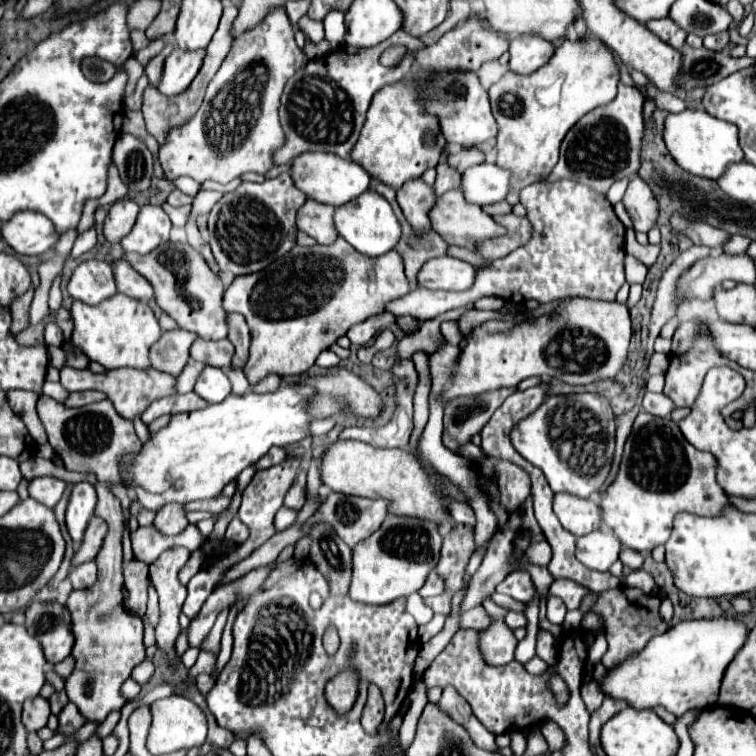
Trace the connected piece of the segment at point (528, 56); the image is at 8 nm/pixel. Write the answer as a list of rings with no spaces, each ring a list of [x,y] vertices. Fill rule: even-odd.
[[[518,35],[510,41],[510,69],[516,73],[532,73],[546,65],[556,47],[540,35]]]

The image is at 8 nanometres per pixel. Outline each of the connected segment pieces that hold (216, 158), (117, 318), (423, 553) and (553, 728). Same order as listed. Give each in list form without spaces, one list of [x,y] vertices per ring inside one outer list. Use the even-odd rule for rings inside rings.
[[[272,7],[270,13],[254,27],[240,33],[230,49],[230,55],[226,55],[224,63],[220,65],[214,79],[208,83],[206,97],[200,105],[200,109],[194,113],[192,119],[186,121],[186,125],[170,129],[166,143],[160,145],[160,163],[164,169],[164,177],[176,179],[176,177],[192,177],[198,183],[204,181],[216,181],[216,183],[230,183],[232,179],[254,171],[254,173],[266,173],[274,167],[274,153],[284,143],[284,131],[278,119],[278,103],[282,89],[286,81],[300,71],[308,63],[306,53],[296,45],[294,31],[288,21],[288,15],[284,7]]]
[[[116,293],[112,299],[106,299],[96,307],[86,305],[82,301],[74,301],[70,315],[74,321],[72,343],[90,361],[98,361],[106,369],[150,369],[150,345],[162,337],[162,329],[146,303]]]
[[[388,515],[382,527],[352,549],[350,597],[358,603],[386,605],[416,593],[440,557],[442,537],[438,525],[426,519]]]
[[[544,721],[540,729],[542,729],[542,735],[544,735],[544,737],[546,737],[546,741],[548,741],[550,751],[558,751],[558,749],[566,747],[564,731],[562,731],[554,721]]]

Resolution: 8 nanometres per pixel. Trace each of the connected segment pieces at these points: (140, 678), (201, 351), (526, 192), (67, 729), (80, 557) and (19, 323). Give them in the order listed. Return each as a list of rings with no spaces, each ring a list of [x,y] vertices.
[[[148,657],[138,667],[134,667],[134,671],[132,671],[132,679],[136,679],[140,685],[148,683],[152,675],[154,675],[154,665],[152,665],[152,661]]]
[[[196,339],[190,347],[190,357],[196,361],[204,361],[212,367],[228,367],[234,357],[234,345],[230,343],[230,339],[222,341]]]
[[[562,179],[558,183],[534,183],[520,191],[520,203],[528,209],[528,219],[534,227],[530,243],[518,247],[510,255],[492,261],[488,267],[476,271],[476,281],[468,291],[452,293],[452,291],[430,291],[430,289],[414,289],[408,295],[394,299],[386,305],[386,311],[392,315],[412,315],[420,321],[432,319],[450,309],[462,307],[466,303],[474,303],[480,297],[496,295],[508,303],[522,305],[528,299],[536,299],[538,303],[548,303],[562,297],[588,297],[588,299],[604,299],[610,301],[616,297],[618,289],[624,285],[624,225],[612,211],[612,205],[604,195],[594,193],[586,185],[574,183],[570,179]]]
[[[68,703],[64,709],[62,709],[62,713],[58,715],[58,721],[60,721],[60,733],[64,733],[64,735],[70,735],[70,733],[74,733],[78,727],[82,727],[84,725],[84,717],[80,715],[80,711],[78,711],[78,707],[74,707],[74,703]]]
[[[92,517],[90,523],[88,523],[88,529],[84,533],[82,545],[74,553],[72,565],[80,565],[80,563],[86,563],[86,561],[92,561],[98,555],[102,543],[104,543],[104,537],[106,537],[106,521],[98,519],[98,517]]]
[[[30,287],[30,289],[28,289],[24,295],[20,295],[18,299],[14,299],[14,303],[10,305],[10,309],[12,309],[12,315],[14,315],[12,329],[14,329],[16,333],[28,327],[28,307],[30,307],[32,295],[34,295],[34,287]]]

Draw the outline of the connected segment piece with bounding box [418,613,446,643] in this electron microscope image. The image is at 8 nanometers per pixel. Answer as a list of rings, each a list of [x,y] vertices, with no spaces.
[[[436,613],[436,615],[432,617],[432,621],[430,621],[430,623],[419,626],[419,640],[422,641],[422,643],[426,643],[426,641],[430,641],[434,635],[438,635],[438,633],[442,631],[442,627],[444,627],[444,621],[446,621],[446,617],[444,617],[444,615],[438,615],[438,613]]]

